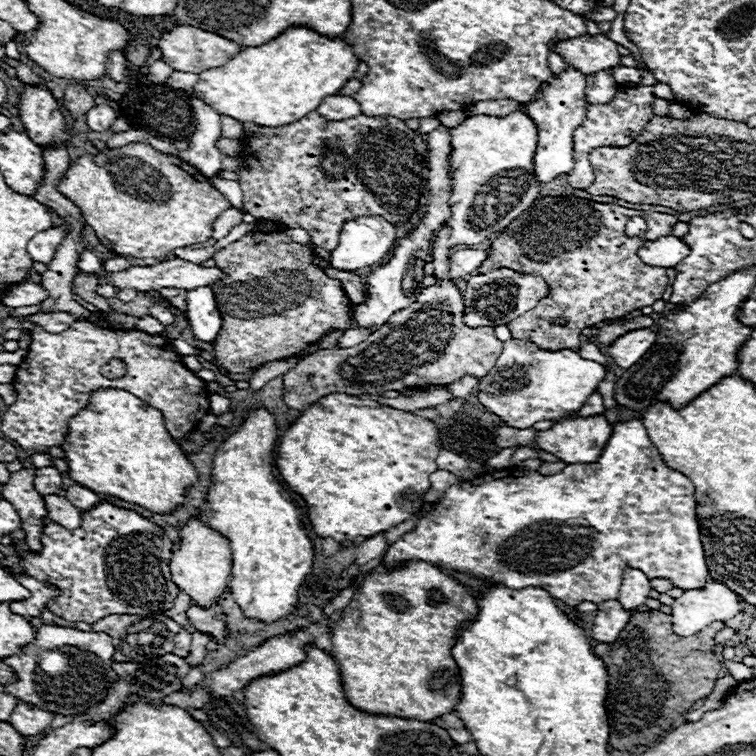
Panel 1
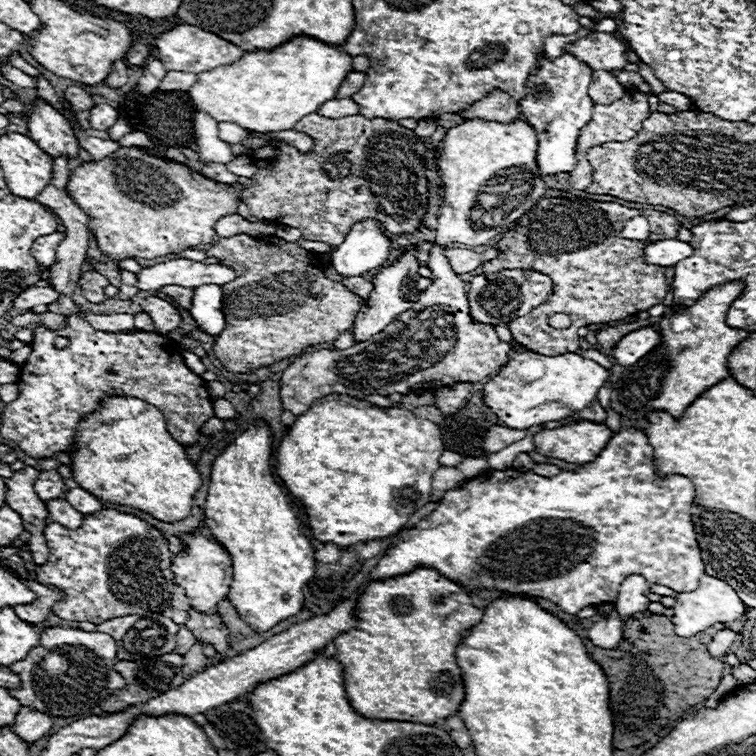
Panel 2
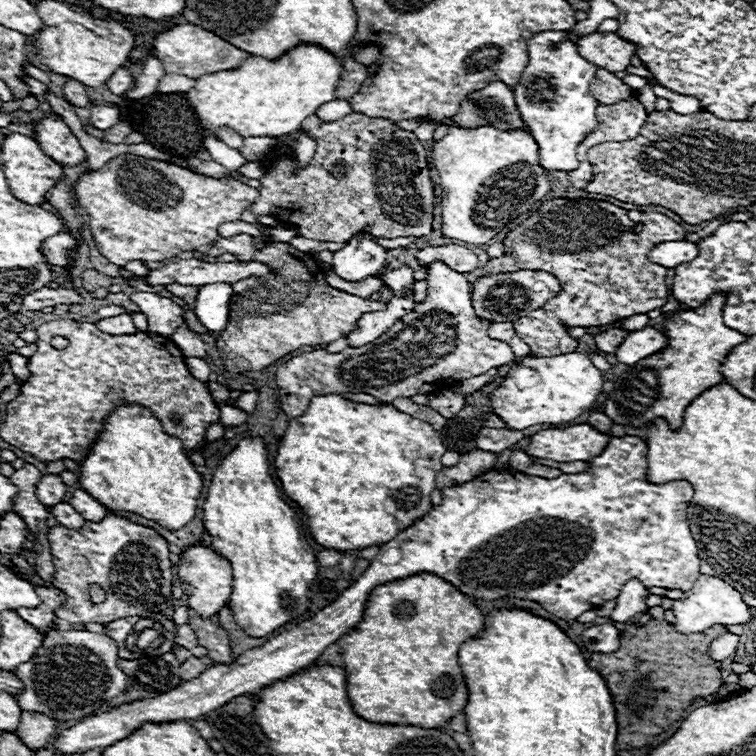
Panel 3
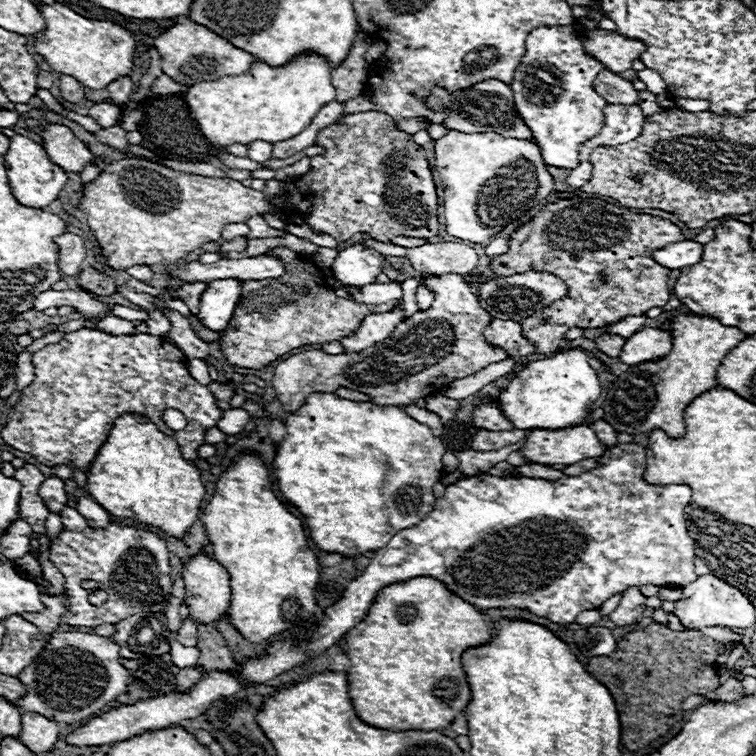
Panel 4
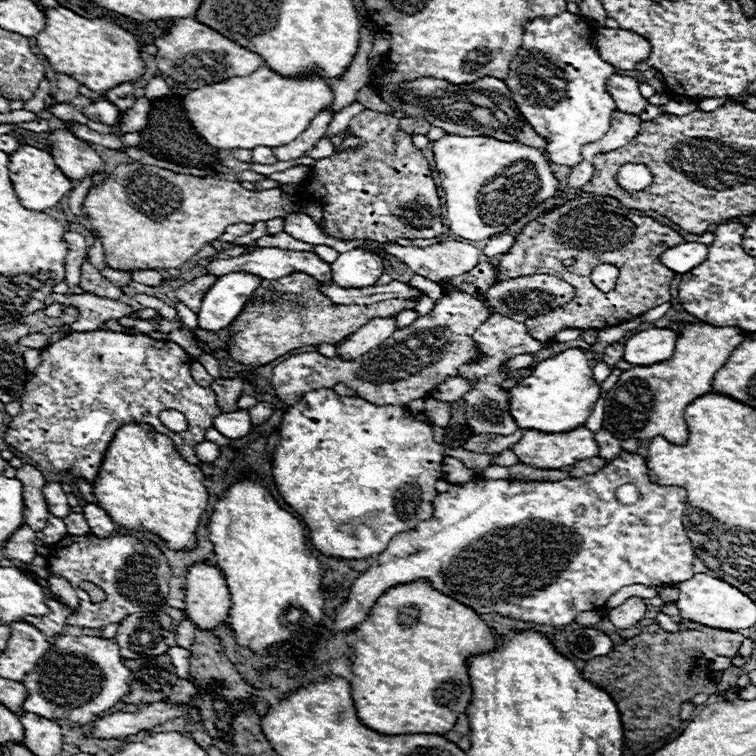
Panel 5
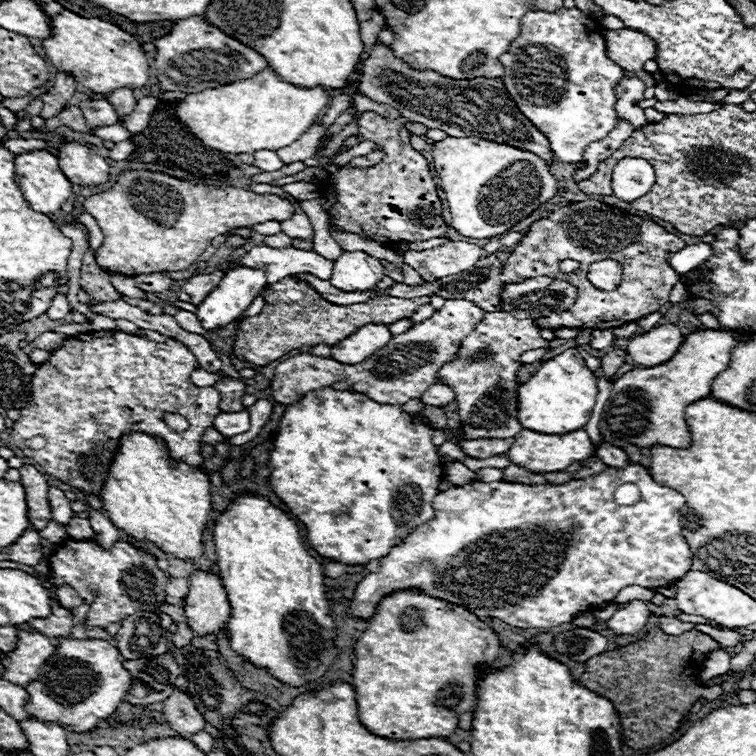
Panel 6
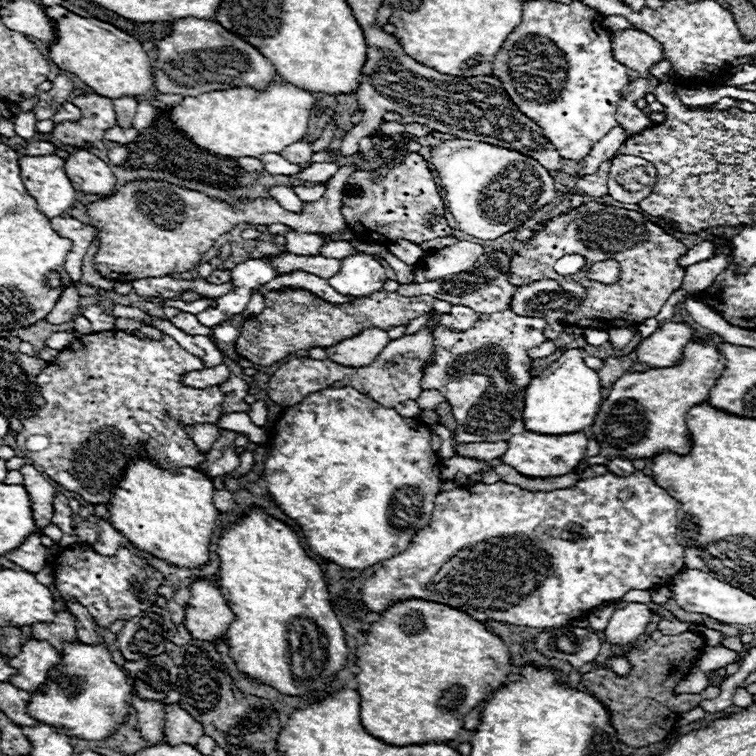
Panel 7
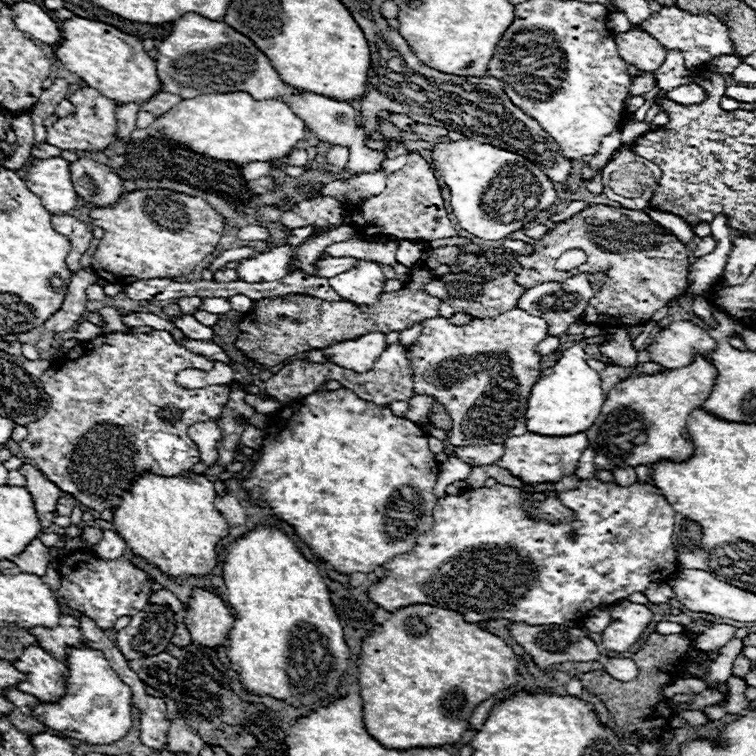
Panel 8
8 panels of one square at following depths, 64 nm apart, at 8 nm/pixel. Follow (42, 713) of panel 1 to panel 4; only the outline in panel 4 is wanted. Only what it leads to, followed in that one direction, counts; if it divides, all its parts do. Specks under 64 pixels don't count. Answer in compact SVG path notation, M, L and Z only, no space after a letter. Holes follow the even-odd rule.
M22 712L22 730L18 738L34 754L50 752L58 740L58 724L36 712Z

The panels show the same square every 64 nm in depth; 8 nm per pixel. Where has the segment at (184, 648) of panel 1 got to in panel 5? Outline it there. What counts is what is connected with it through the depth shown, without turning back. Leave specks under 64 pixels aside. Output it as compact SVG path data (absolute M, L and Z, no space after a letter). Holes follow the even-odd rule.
M184 618L178 626L176 626L176 642L178 642L178 646L182 646L182 648L190 648L192 644L194 644L194 632L196 632L196 626L188 620L188 618Z

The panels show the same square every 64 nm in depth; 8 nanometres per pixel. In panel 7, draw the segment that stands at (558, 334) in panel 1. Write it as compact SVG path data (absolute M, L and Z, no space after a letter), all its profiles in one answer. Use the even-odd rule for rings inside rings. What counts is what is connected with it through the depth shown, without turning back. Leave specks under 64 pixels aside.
M588 202L542 222L538 232L524 244L524 248L512 256L508 282L520 286L540 278L560 280L562 274L554 272L556 260L564 254L582 254L586 258L586 266L568 278L582 284L586 296L578 310L568 314L564 322L568 326L582 328L624 328L656 316L668 296L682 286L684 268L676 264L676 258L680 258L684 250L688 248L678 238L666 234L660 226L646 220L642 214ZM602 260L616 260L620 264L620 280L612 286L604 286L600 282L584 282L590 266Z

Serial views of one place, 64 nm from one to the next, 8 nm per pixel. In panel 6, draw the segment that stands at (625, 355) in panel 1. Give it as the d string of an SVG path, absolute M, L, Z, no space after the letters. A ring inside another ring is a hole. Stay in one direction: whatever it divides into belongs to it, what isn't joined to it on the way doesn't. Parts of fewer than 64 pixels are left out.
M664 324L634 336L626 346L626 354L640 366L658 366L676 354L682 340L684 334L674 324Z

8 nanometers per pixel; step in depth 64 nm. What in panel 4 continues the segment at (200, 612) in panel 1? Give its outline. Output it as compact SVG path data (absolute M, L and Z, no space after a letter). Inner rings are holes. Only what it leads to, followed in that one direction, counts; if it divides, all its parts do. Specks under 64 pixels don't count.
M196 622L196 628L198 628L198 648L200 648L198 666L202 666L204 672L234 670L236 662L232 658L232 652L226 646L224 636L216 630L216 626Z

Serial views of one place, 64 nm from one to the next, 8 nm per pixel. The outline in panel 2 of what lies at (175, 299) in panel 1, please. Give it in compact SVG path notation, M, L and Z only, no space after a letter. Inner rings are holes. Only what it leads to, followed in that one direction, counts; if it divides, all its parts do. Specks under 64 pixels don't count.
M164 286L162 290L164 294L168 294L174 302L178 302L180 308L190 308L190 298L192 298L192 292L194 290L188 290L188 288L182 288L182 286Z

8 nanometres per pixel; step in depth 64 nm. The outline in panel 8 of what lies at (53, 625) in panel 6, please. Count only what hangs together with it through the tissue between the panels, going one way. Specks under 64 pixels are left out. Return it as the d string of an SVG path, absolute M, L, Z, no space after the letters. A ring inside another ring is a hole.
M62 614L56 628L36 626L28 632L32 636L36 636L36 640L40 642L40 646L44 646L44 650L56 654L56 658L60 658L60 660L66 660L68 646L84 646L84 640L82 640L82 634L78 628L78 620L74 616Z

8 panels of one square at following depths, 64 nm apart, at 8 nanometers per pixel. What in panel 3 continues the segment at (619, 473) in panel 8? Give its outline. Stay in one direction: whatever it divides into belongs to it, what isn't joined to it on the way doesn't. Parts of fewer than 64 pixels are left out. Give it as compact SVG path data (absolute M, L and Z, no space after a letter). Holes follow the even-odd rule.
M592 410L588 416L588 424L598 428L600 432L610 432L610 426L612 426L612 422L608 420L608 416L602 410Z

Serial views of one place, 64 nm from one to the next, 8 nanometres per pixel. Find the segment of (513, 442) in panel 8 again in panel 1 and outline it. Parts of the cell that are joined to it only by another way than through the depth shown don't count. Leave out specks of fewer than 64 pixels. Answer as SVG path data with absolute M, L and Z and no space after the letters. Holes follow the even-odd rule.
M588 416L588 418L570 418L556 422L550 430L542 430L536 436L536 444L564 460L566 464L590 464L596 462L612 434L612 424L604 416Z

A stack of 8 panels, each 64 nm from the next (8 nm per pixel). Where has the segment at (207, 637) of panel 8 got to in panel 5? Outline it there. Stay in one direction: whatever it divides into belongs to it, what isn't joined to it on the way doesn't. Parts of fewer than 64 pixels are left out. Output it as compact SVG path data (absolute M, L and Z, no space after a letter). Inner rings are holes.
M196 562L186 572L186 616L202 630L214 630L228 618L230 590L224 572Z

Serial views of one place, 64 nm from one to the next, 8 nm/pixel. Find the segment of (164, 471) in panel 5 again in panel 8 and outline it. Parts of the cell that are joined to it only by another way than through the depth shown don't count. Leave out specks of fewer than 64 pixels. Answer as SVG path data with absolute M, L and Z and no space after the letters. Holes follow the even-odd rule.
M136 474L130 490L122 494L122 502L112 510L112 524L134 554L156 564L162 572L174 578L206 576L216 566L218 540L228 534L228 524L216 510L214 498L214 484L202 474Z

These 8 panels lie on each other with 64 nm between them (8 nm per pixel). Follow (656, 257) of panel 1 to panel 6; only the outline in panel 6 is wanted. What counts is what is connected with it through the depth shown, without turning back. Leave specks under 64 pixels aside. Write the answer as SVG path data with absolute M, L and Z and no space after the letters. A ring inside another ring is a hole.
M690 244L690 246L684 246L682 250L670 254L668 258L668 264L678 272L678 274L686 274L694 268L698 268L700 264L704 264L712 254L712 246L710 244Z

